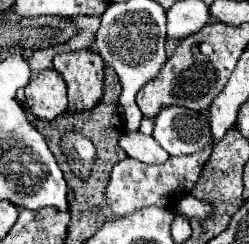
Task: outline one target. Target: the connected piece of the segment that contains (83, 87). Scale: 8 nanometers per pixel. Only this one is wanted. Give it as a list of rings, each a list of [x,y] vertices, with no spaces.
[[[90,49],[54,55],[54,67],[68,85],[68,111],[92,109],[102,97],[104,61]]]

